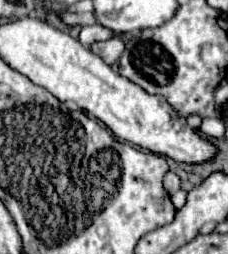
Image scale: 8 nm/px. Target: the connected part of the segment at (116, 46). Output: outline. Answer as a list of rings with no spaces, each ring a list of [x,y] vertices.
[[[113,36],[113,38],[105,40],[105,42],[95,42],[95,44],[93,44],[93,52],[95,52],[99,58],[103,58],[105,64],[115,64],[115,62],[119,60],[123,48],[125,48],[125,44],[123,44],[117,36]]]

